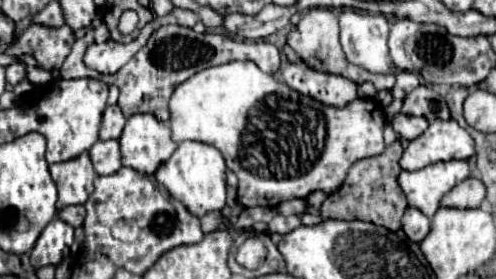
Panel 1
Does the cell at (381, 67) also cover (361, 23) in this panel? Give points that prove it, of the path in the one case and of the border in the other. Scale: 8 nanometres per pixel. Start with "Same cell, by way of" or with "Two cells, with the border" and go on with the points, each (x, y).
Same cell, by way of (364, 45)

